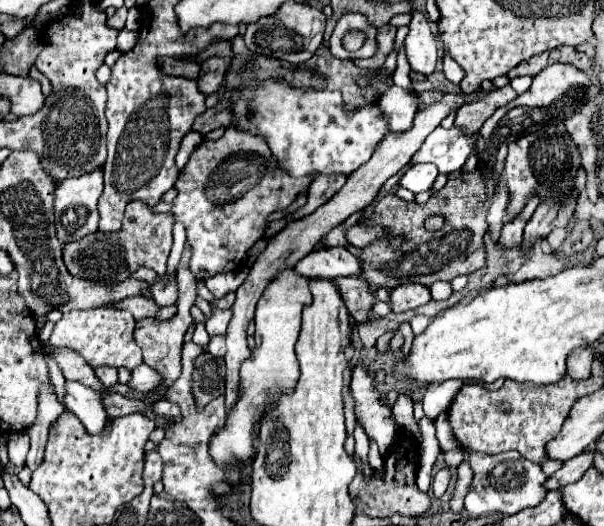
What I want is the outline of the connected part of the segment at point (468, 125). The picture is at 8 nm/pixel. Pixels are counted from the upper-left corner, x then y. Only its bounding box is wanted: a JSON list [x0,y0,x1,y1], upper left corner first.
[455,86,517,132]

